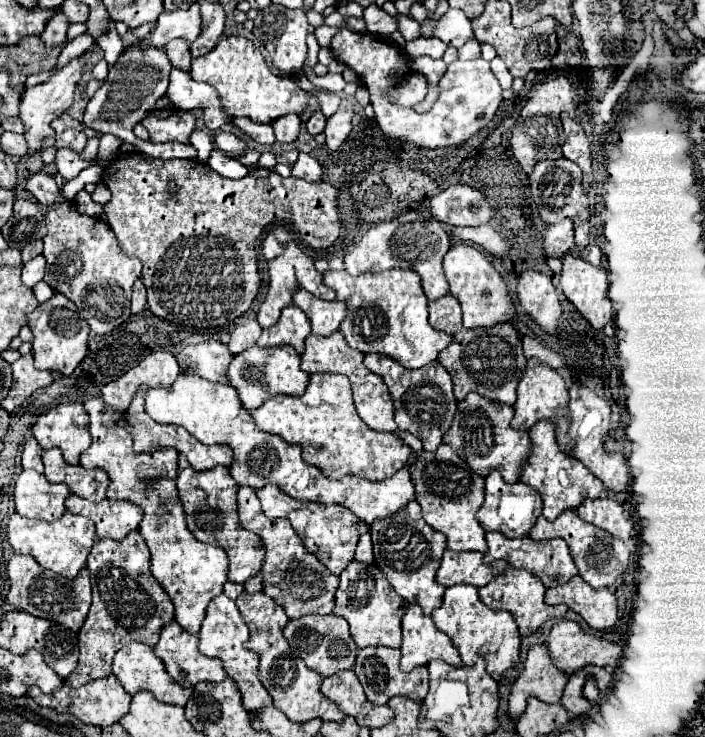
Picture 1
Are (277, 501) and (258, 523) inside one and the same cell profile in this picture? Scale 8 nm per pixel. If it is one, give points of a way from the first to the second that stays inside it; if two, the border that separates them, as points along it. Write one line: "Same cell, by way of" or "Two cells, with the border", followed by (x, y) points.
Two cells, with the border (257, 491), (264, 514), (270, 518), (285, 518), (289, 520), (292, 528), (302, 539), (304, 546), (308, 550)

